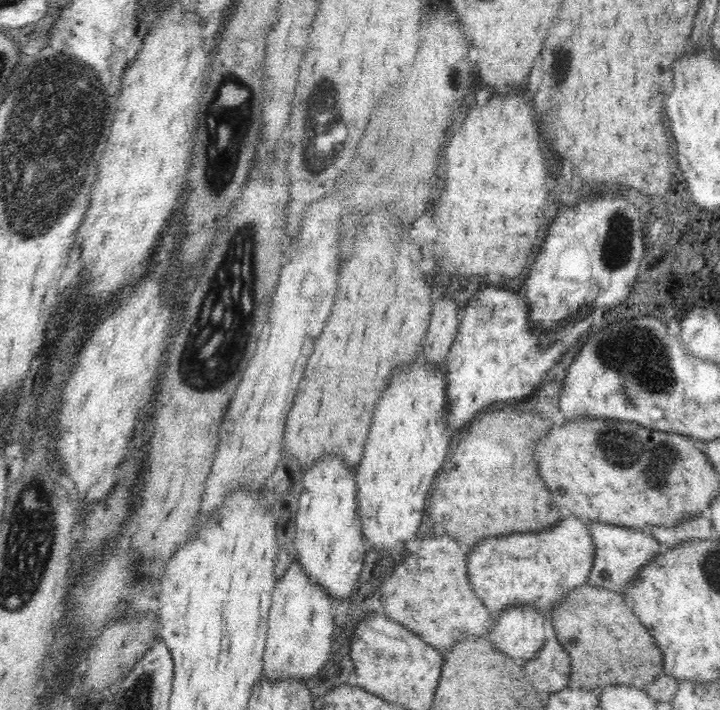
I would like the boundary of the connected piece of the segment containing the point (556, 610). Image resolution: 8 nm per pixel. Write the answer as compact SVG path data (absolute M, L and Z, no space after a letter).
M589 582L567 592L568 596L551 610L547 623L553 627L556 638L570 657L571 679L568 686L587 691L601 692L608 685L620 685L647 691L648 686L663 674L663 654L654 637L640 624L634 611L626 606L623 596L604 587L595 587Z

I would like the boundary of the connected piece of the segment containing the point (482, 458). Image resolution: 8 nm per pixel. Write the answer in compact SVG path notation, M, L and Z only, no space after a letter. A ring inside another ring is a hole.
M510 408L482 409L473 416L466 436L460 438L452 456L446 458L436 472L432 488L448 494L430 494L426 512L434 522L446 528L446 534L454 538L464 552L486 536L542 530L550 528L560 518L532 458L536 438L540 438L534 436L532 428L536 426L540 426L538 416L532 414L528 418L518 418ZM450 488L452 492L464 488L464 492L450 494Z

